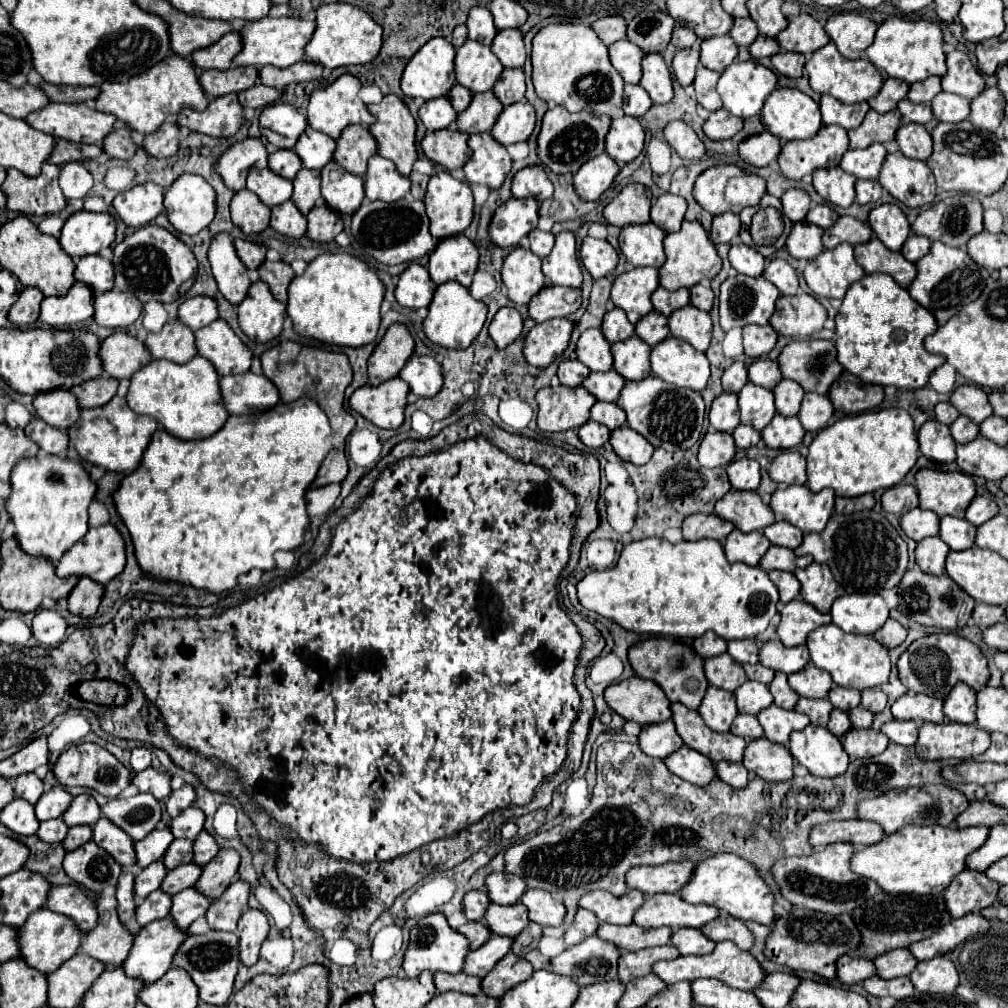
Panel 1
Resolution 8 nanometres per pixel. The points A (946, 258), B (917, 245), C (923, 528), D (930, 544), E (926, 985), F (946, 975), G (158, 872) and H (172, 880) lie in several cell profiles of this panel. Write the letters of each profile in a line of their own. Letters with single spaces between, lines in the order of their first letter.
A
B
C
D
E F
G
H

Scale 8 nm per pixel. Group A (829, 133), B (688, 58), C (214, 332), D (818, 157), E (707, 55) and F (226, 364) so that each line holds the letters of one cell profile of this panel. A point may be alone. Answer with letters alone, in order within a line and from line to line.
A D
B
C F
E

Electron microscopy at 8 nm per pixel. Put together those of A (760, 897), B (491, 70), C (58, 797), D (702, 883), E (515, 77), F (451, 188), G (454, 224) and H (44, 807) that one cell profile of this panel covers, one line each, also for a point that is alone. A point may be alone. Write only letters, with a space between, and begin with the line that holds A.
A D
B
C H
E
F G

